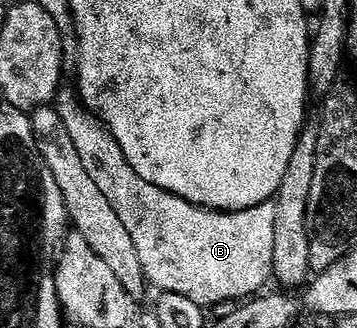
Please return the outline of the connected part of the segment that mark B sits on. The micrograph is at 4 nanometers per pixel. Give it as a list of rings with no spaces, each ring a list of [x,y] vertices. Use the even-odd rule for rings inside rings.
[[[62,89],[58,91],[55,106],[59,117],[63,117],[63,125],[67,125],[67,133],[71,133],[71,141],[79,152],[79,158],[83,160],[87,174],[95,180],[95,185],[102,191],[103,197],[107,197],[107,201],[111,201],[111,209],[115,209],[115,213],[119,213],[119,221],[123,221],[127,233],[131,233],[131,241],[135,241],[135,253],[139,253],[139,265],[143,265],[143,273],[146,280],[152,286],[154,283],[157,286],[156,290],[158,292],[179,293],[179,297],[188,297],[191,301],[195,301],[195,305],[199,305],[202,309],[216,309],[221,303],[237,303],[238,301],[248,300],[250,297],[256,296],[264,288],[261,286],[265,282],[270,282],[273,273],[271,249],[275,245],[275,202],[261,203],[257,207],[248,207],[242,211],[207,211],[204,207],[197,207],[193,203],[183,201],[179,197],[175,197],[171,193],[151,185],[147,181],[143,181],[143,177],[139,177],[139,173],[135,173],[135,169],[131,169],[127,157],[123,157],[123,149],[119,149],[119,141],[115,141],[115,137],[106,129],[104,123],[87,110],[76,90],[70,89],[68,91],[68,89]]]

